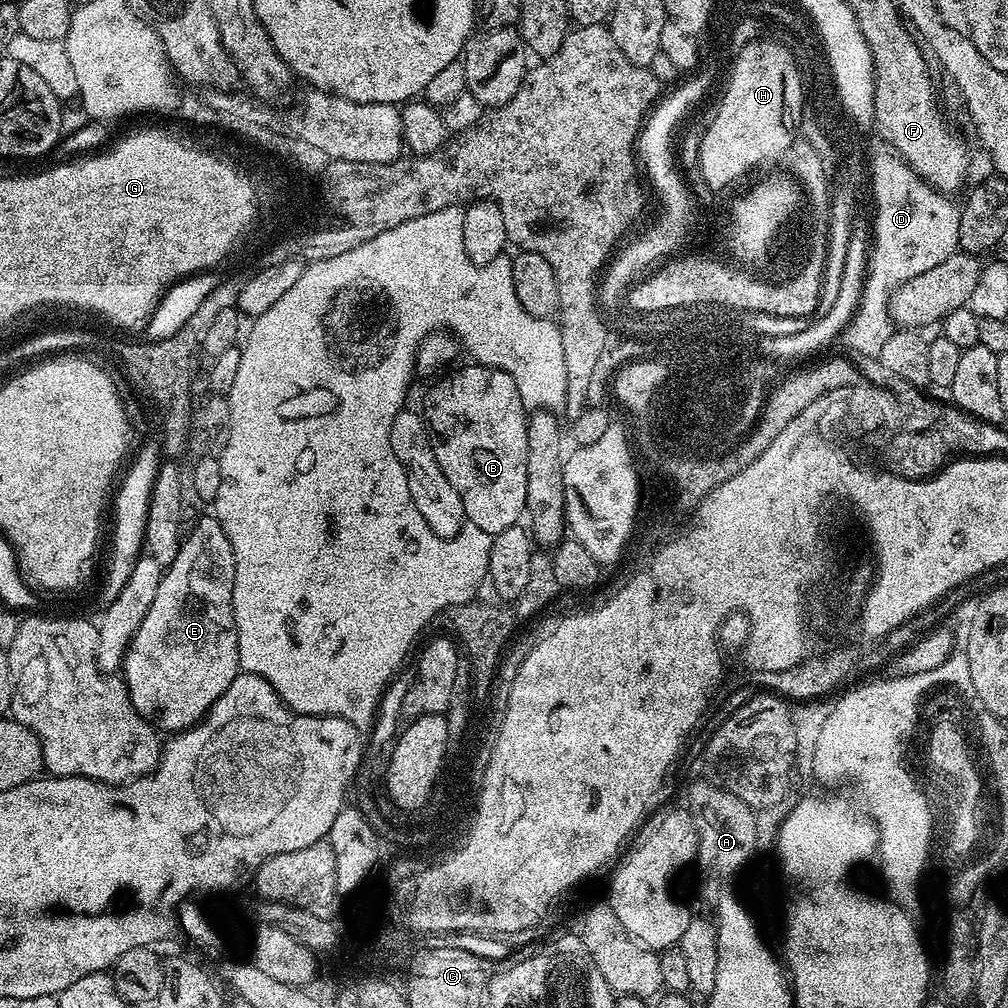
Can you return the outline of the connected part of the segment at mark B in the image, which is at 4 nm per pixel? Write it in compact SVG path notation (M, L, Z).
M468 363L457 372L449 371L445 380L435 381L437 384L424 400L422 415L432 438L434 458L438 466L442 466L442 474L446 474L450 486L458 490L458 498L462 498L465 521L473 524L478 531L485 532L485 537L491 538L510 526L520 524L525 515L528 416L518 394L518 386L510 374L497 368L486 368L483 364Z

